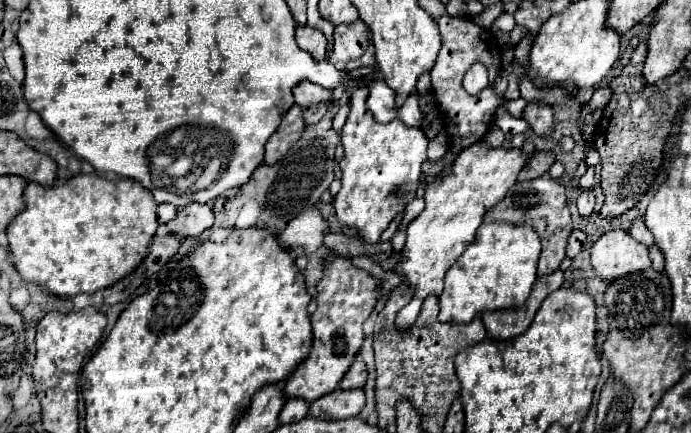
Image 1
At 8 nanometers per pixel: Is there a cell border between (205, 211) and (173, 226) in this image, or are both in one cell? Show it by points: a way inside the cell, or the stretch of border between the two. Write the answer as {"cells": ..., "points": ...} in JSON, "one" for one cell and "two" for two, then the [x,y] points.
{"cells":"one","points":[[184,229]]}

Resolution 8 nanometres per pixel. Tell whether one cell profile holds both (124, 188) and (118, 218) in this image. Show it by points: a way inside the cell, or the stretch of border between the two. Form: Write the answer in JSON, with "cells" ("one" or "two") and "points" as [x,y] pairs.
{"cells":"one","points":[[119,213]]}

